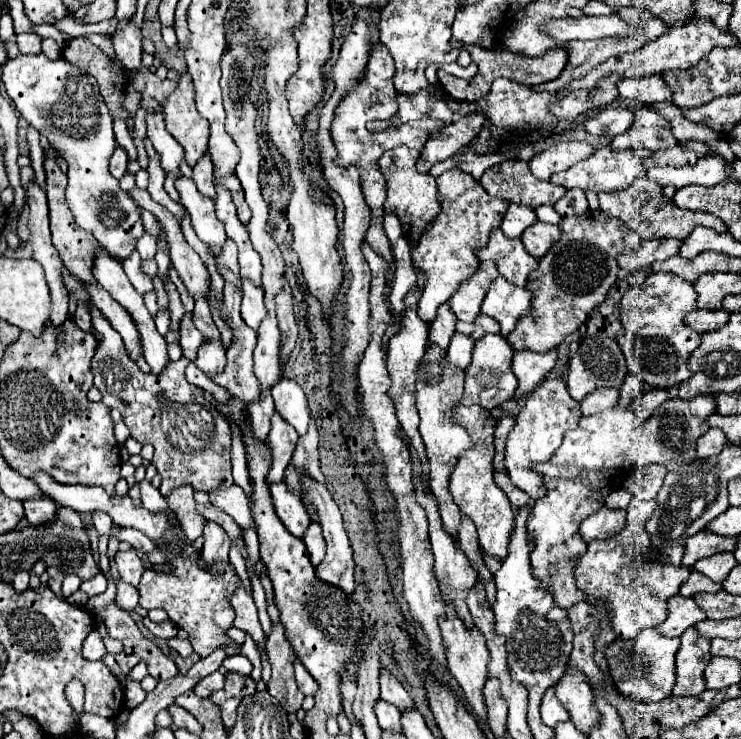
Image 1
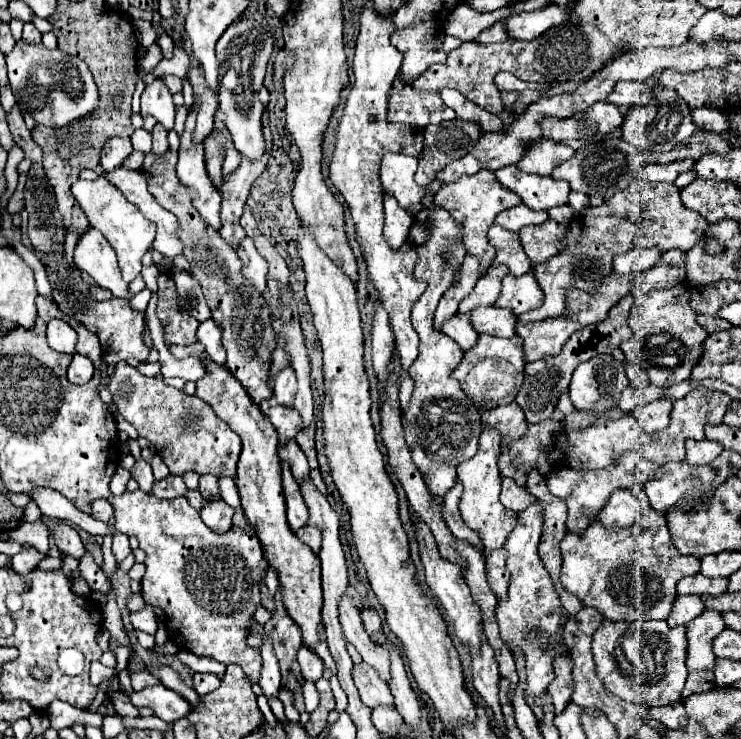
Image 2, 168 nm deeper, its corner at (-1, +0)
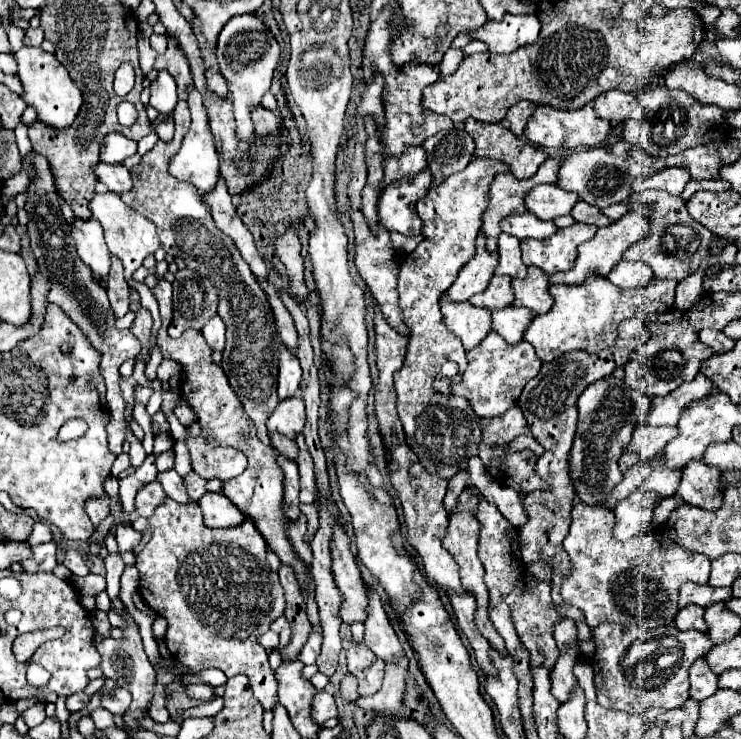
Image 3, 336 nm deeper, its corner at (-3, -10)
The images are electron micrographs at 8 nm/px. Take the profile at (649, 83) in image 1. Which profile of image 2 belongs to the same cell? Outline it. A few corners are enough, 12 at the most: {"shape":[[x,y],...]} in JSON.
{"shape":[[618,82],[606,102],[630,108],[652,104],[650,86]]}

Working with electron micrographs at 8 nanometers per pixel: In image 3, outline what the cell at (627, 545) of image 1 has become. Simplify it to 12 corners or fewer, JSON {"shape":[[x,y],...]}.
{"shape":[[576,502],[562,600],[656,630],[710,560],[648,532],[614,538],[614,514]]}

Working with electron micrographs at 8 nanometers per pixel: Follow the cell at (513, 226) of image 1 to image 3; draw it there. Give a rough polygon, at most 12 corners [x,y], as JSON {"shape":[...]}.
{"shape":[[530,212],[508,216],[502,232],[544,240],[556,232],[554,222],[538,220]]}

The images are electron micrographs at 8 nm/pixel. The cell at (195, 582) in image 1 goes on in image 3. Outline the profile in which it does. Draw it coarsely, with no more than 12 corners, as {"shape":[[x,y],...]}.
{"shape":[[166,498],[132,526],[138,592],[194,672],[278,682],[256,638],[284,612],[246,520]]}

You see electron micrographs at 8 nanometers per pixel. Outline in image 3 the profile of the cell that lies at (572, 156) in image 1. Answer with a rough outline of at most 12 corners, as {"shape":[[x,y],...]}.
{"shape":[[466,118],[476,156],[506,162],[520,180],[550,158],[502,124]]}

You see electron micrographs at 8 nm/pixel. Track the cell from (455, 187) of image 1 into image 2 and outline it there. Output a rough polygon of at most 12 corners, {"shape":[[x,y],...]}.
{"shape":[[492,170],[442,186],[434,204],[464,226],[466,252],[486,270],[496,214],[522,204]]}

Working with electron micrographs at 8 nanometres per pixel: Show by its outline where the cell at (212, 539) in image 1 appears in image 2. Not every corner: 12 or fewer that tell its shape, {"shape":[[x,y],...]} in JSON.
{"shape":[[204,500],[200,516],[210,528],[232,528],[234,508]]}

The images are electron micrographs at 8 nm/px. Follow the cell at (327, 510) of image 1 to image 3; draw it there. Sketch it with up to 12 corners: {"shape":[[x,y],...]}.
{"shape":[[270,432],[272,446],[286,458],[298,460],[298,444]]}

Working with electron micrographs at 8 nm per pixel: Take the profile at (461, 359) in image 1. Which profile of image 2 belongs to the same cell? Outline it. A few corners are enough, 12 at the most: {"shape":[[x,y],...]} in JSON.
{"shape":[[456,312],[442,324],[464,352],[478,340],[470,314]]}

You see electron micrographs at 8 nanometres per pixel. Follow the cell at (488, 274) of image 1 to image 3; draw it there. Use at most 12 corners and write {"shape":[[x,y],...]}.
{"shape":[[494,276],[470,298],[478,308],[506,308],[514,300],[512,278]]}

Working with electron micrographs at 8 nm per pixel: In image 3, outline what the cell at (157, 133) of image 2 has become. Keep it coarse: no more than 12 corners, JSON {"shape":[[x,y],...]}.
{"shape":[[172,116],[158,122],[154,132],[162,142],[170,142],[174,134]]}

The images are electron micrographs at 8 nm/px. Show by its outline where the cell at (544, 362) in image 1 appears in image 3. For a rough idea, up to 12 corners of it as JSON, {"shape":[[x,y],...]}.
{"shape":[[674,280],[552,286],[524,340],[542,362],[614,344],[624,318],[670,310]]}

